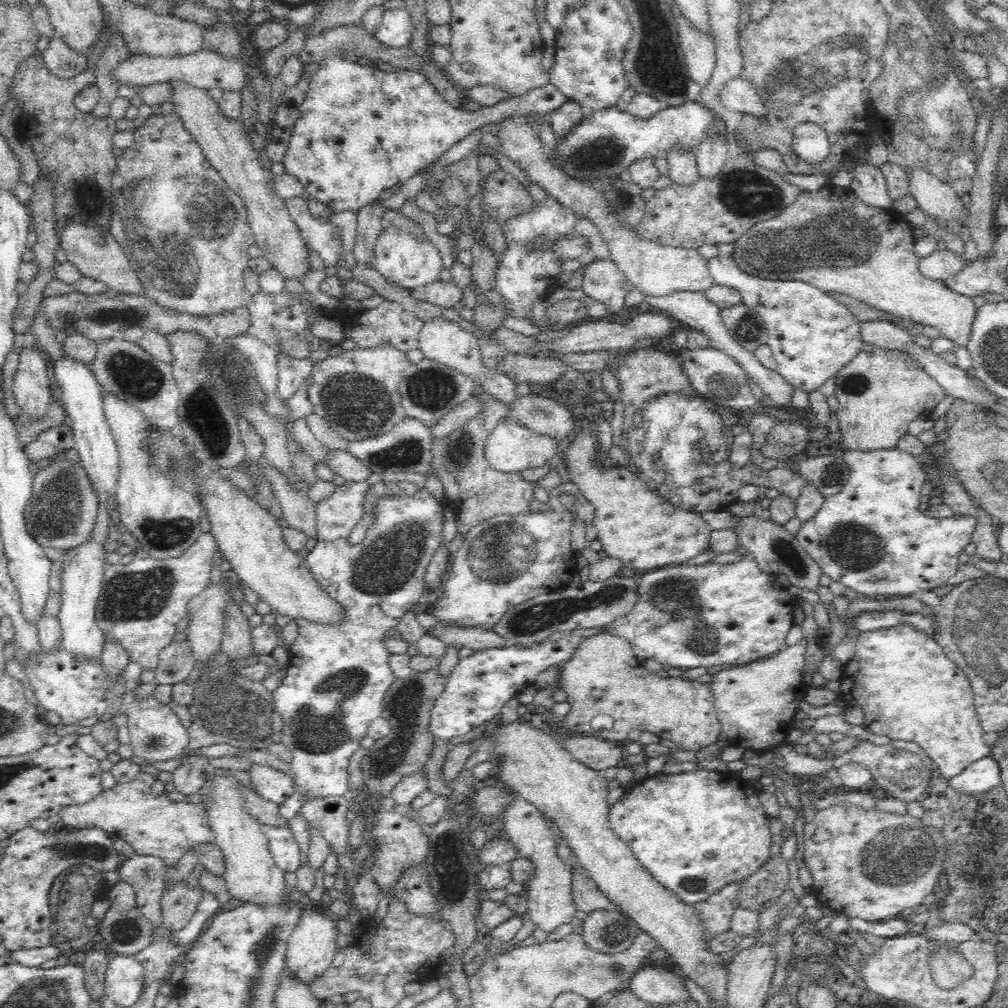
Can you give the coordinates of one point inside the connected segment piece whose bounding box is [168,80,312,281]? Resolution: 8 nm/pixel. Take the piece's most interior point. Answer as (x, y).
(224, 143)

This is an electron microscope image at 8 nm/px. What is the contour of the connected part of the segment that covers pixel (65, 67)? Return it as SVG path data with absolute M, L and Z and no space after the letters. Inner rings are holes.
M58 36L50 39L42 55L46 68L60 78L72 78L91 67L86 57L78 55Z

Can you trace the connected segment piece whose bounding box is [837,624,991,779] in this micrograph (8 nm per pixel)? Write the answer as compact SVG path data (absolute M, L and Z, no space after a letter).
M902 624L892 628L860 633L855 644L854 656L844 665L844 668L841 670L841 678L837 684L839 686L838 697L846 703L846 706L848 708L859 706L862 709L864 713L863 728L872 734L878 734L878 736L888 736L892 741L914 742L918 744L918 747L922 748L930 757L935 768L942 773L942 776L948 779L953 776L958 776L958 774L965 768L968 768L973 762L984 757L990 757L991 749L987 744L990 738L982 731L980 719L976 715L976 709L974 709L974 693L972 692L968 677L966 677L962 669L954 661L950 660L950 657L946 656L946 653L942 651L942 647L936 643L932 636L916 630L913 626Z

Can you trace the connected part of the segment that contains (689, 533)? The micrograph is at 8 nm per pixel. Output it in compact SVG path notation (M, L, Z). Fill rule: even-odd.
M578 430L568 443L562 445L562 454L566 469L570 472L569 481L572 481L582 491L586 501L595 507L592 523L597 530L597 540L602 544L602 554L619 558L624 567L651 571L670 565L683 565L708 548L712 530L707 522L704 522L698 513L676 508L656 491L648 489L646 483L638 478L637 474L632 473L627 465L610 464L601 453L597 435L590 433L590 430Z

